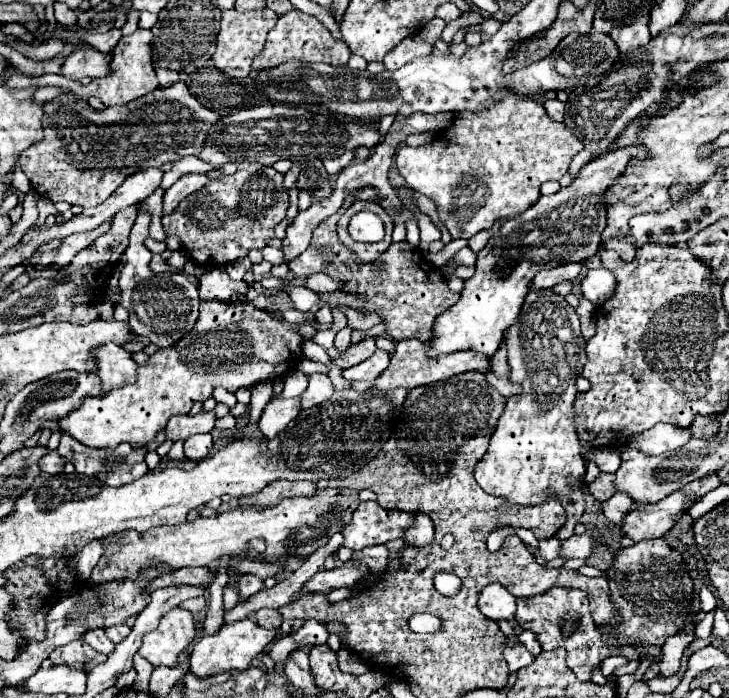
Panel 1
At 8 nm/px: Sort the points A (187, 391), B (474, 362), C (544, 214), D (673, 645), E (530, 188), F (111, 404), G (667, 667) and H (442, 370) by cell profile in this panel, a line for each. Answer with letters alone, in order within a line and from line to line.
A F
B H
C
D G
E

